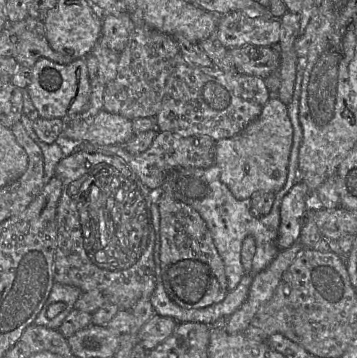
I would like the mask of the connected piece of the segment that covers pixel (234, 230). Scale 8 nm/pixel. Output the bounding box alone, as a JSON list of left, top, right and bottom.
[151,59,306,292]

